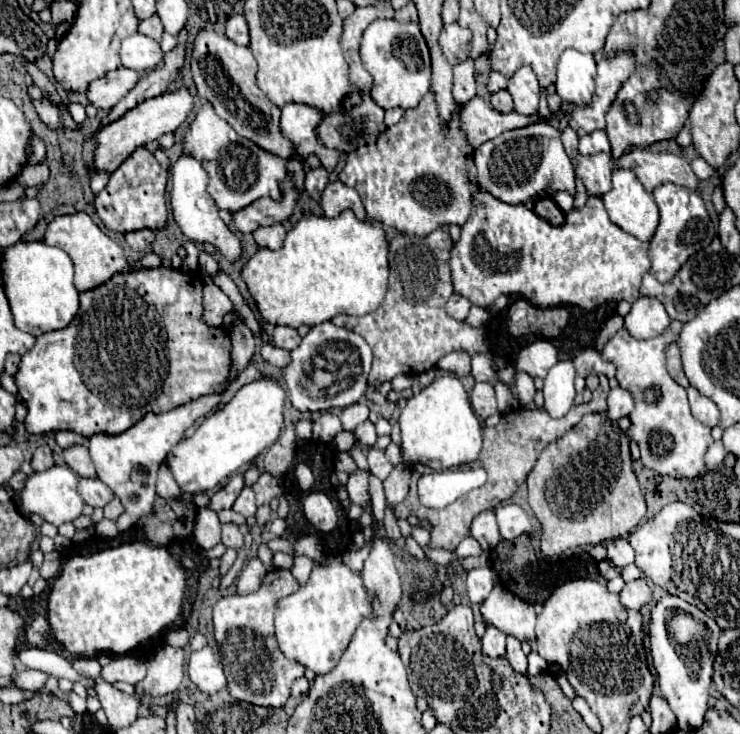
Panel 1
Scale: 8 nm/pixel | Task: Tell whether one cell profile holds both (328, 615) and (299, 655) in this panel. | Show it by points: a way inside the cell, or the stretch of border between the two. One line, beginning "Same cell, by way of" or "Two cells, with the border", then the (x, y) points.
Same cell, by way of (316, 634)

